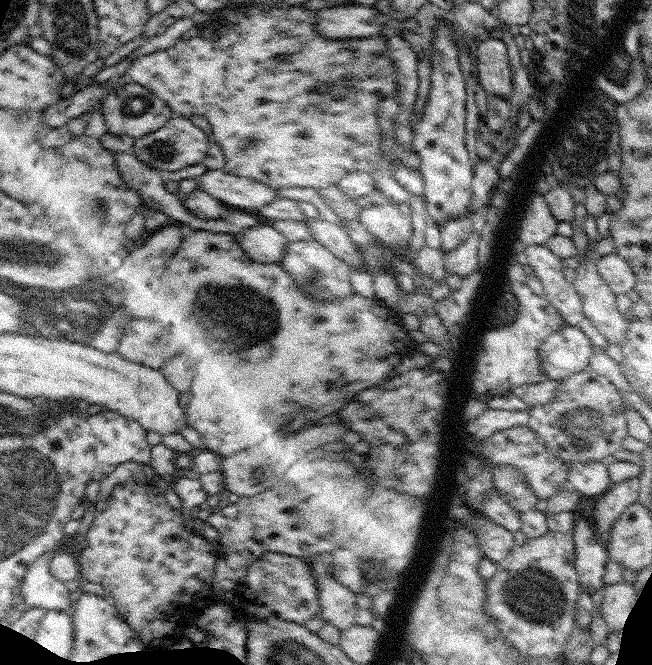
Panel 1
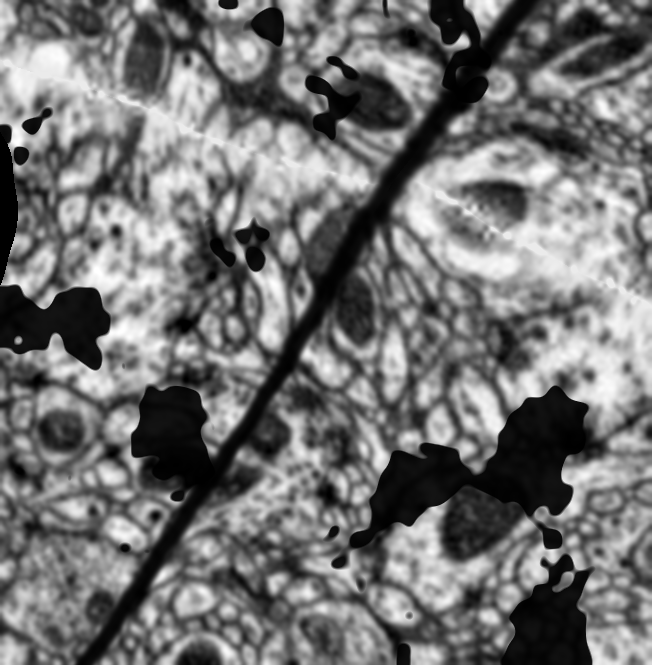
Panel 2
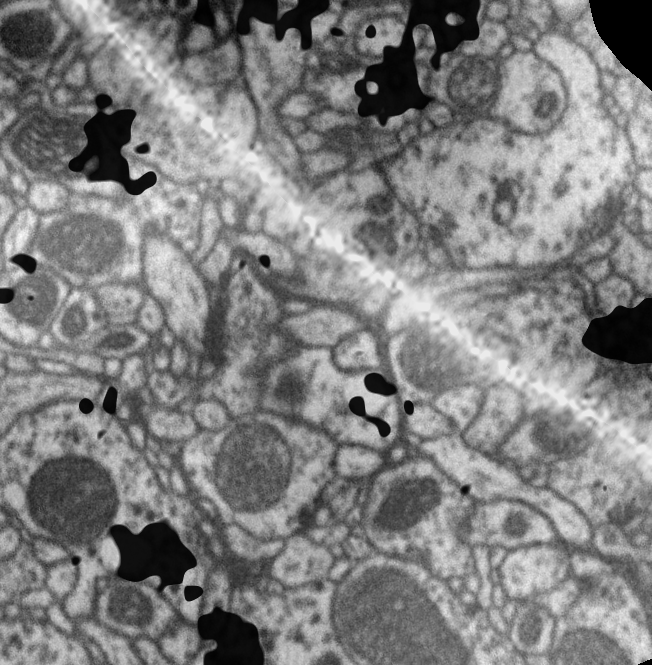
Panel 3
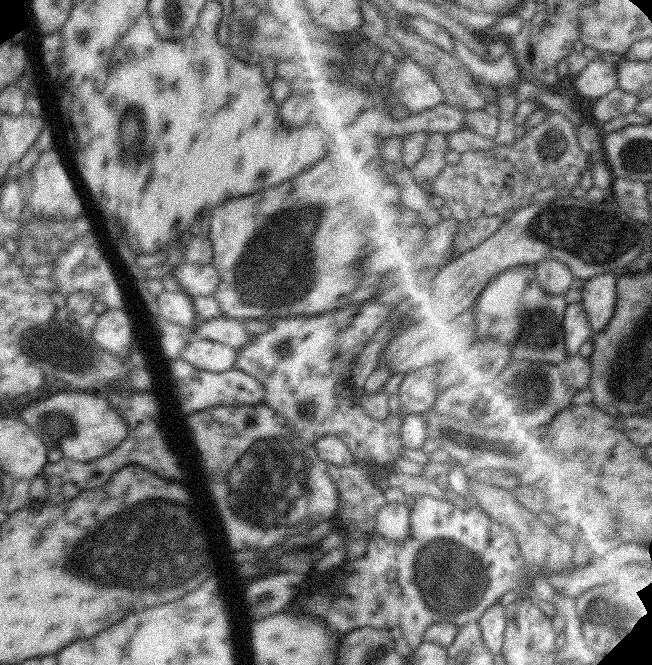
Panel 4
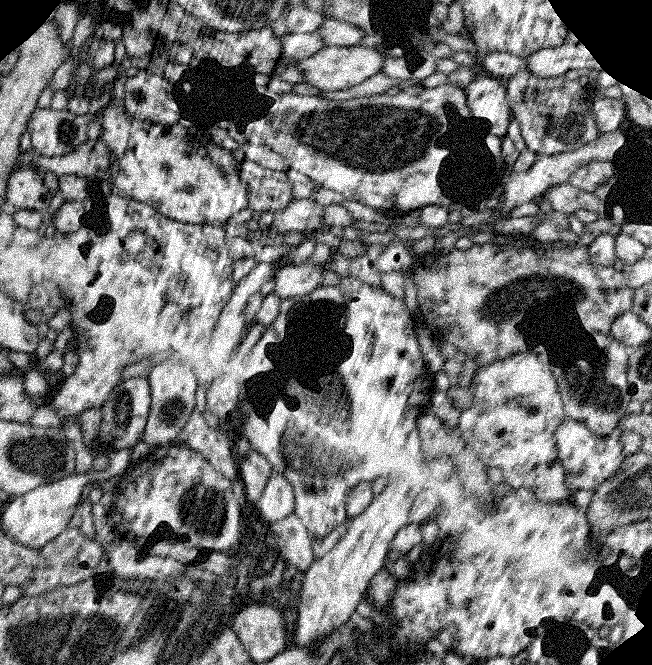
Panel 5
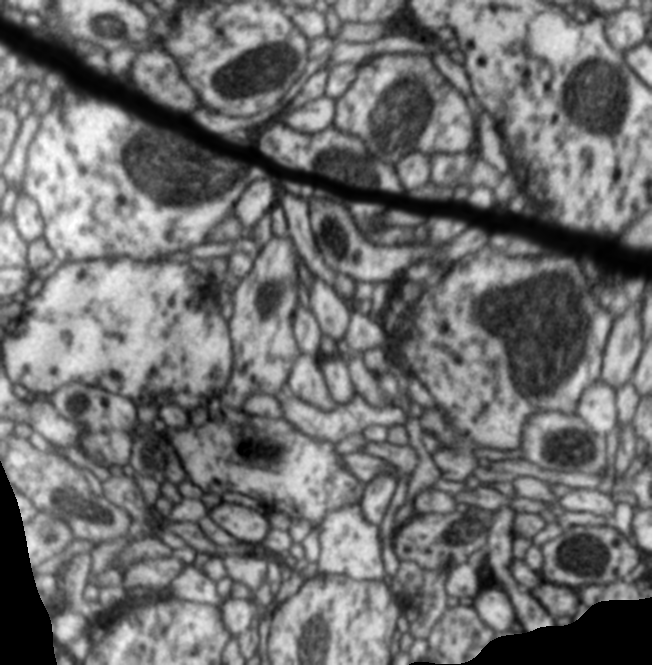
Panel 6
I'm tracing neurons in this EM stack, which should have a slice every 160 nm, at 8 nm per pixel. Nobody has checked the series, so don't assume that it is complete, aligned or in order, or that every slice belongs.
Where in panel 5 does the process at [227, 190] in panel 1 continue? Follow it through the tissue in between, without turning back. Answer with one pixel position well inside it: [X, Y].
[227, 333]

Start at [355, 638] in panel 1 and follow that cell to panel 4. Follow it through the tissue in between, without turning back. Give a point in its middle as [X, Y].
[597, 293]

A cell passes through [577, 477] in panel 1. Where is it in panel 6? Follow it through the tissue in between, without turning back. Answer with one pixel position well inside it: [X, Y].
[462, 582]

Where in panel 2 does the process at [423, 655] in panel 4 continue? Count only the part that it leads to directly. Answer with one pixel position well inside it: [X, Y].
[73, 212]

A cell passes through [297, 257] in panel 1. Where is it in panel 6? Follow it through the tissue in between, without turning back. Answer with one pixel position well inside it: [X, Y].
[333, 231]

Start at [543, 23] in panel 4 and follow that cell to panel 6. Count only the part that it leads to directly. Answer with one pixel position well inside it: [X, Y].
[418, 593]

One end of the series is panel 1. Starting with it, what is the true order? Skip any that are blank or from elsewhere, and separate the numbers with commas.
1, 5, 2, 6, 3, 4

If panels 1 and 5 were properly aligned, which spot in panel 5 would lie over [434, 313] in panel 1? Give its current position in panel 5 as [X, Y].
[359, 237]

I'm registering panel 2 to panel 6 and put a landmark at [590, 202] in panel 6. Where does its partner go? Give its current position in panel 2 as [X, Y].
[139, 352]

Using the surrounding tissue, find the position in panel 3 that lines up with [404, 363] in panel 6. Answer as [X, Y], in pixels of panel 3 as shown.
[208, 207]

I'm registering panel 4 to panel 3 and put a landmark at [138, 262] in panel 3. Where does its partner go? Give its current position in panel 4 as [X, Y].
[463, 315]

